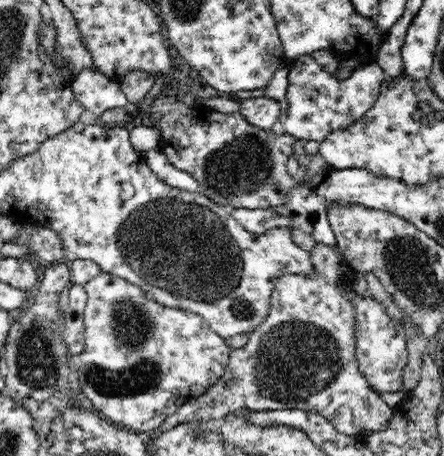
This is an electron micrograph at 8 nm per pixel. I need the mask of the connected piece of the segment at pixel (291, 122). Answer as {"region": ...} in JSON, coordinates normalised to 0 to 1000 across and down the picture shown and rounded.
{"region":[[[698,118],[671,123],[646,143],[653,151],[649,193],[628,265],[644,294],[667,300],[671,311],[721,311],[752,283],[786,279],[842,232],[858,184],[872,171],[851,138],[838,138],[806,145],[788,171],[761,175],[752,158],[734,158]]]}

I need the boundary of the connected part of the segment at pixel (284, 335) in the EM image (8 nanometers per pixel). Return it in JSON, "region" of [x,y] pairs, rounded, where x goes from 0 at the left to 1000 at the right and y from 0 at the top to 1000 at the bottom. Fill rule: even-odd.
{"region":[[[712,533],[696,553],[696,559],[698,572],[707,579],[707,596],[694,601],[694,605],[640,603],[626,612],[610,649],[608,684],[604,684],[599,702],[592,702],[581,719],[572,719],[572,724],[559,732],[559,748],[547,763],[520,768],[516,798],[509,803],[505,822],[495,829],[493,838],[482,842],[480,851],[466,853],[462,862],[455,862],[450,868],[426,875],[419,886],[412,886],[401,895],[394,908],[378,912],[378,917],[369,921],[369,928],[354,939],[354,945],[360,947],[360,952],[378,947],[378,943],[387,943],[387,939],[403,934],[405,930],[446,928],[448,923],[466,925],[471,919],[500,917],[532,904],[653,897],[714,906],[718,912],[730,914],[739,928],[745,928],[761,947],[784,956],[797,954],[827,961],[845,947],[856,947],[874,939],[874,930],[878,930],[878,921],[885,917],[887,908],[885,893],[874,888],[872,882],[858,873],[856,864],[842,860],[833,844],[829,844],[829,836],[824,836],[824,829],[809,811],[809,796],[802,787],[800,680],[797,669],[777,647],[779,634],[793,634],[788,618],[800,594],[779,575],[773,553],[761,539],[739,539],[736,535]]]}

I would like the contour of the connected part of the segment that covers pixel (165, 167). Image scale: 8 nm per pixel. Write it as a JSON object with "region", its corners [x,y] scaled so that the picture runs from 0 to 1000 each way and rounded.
{"region":[[[358,325],[329,333],[329,351],[333,364],[347,375],[356,395],[423,421],[450,423],[446,397],[428,379],[401,371],[396,362],[387,362],[378,344],[360,331]]]}

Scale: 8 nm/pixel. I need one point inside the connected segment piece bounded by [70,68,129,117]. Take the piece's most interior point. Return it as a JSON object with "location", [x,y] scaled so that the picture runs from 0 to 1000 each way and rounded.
{"location":[216,202]}

